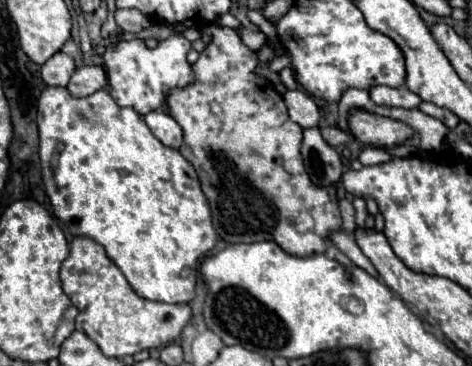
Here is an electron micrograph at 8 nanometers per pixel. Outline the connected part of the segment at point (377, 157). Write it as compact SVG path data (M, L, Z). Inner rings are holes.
M365 148L359 154L359 162L363 166L375 166L375 164L383 164L387 160L391 160L391 156L383 148Z

